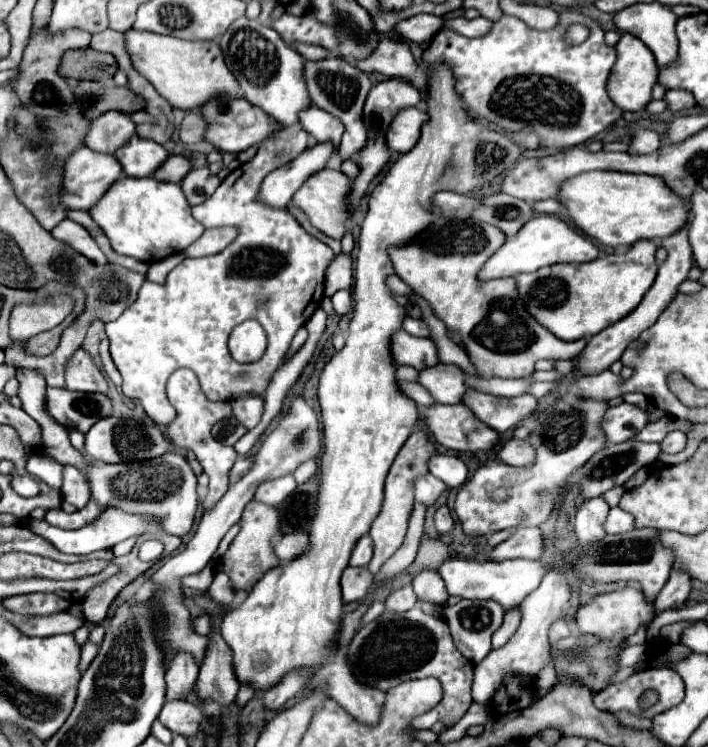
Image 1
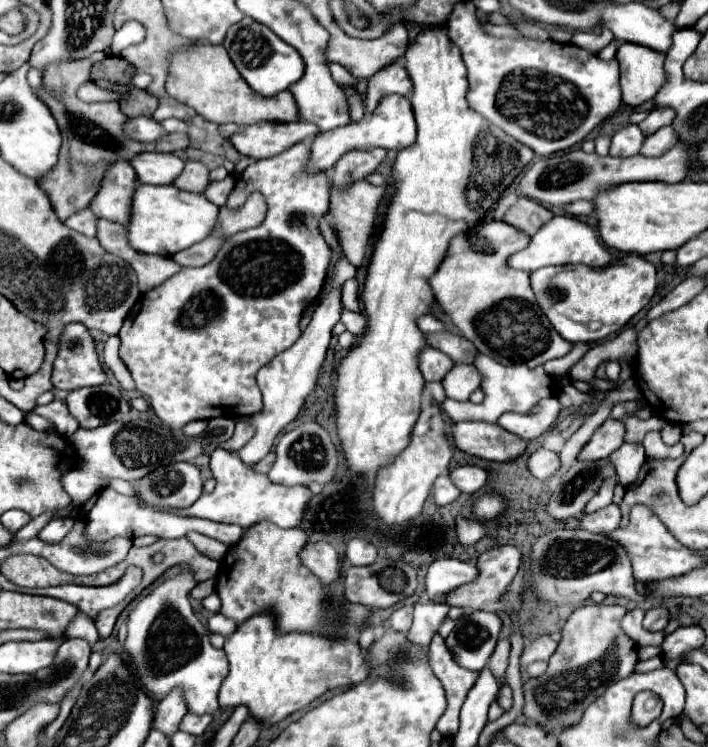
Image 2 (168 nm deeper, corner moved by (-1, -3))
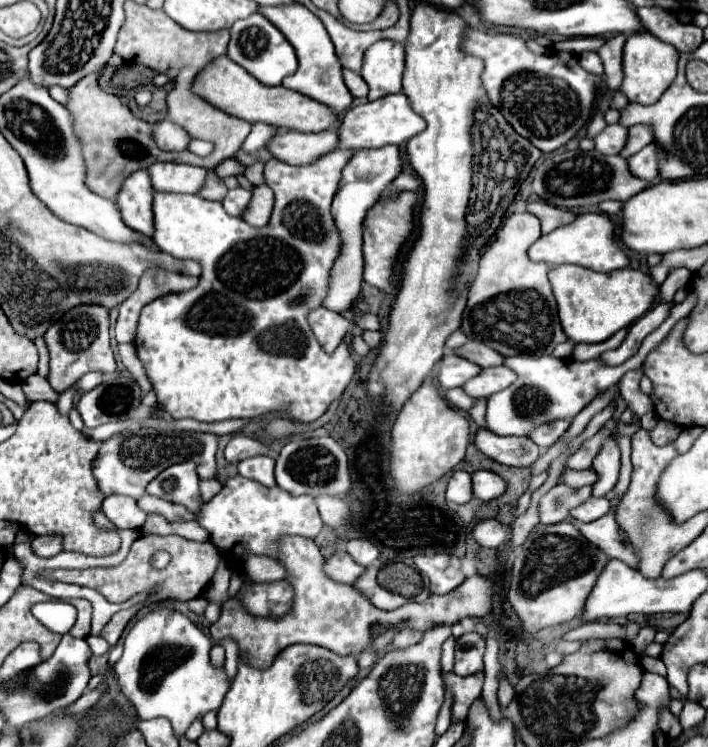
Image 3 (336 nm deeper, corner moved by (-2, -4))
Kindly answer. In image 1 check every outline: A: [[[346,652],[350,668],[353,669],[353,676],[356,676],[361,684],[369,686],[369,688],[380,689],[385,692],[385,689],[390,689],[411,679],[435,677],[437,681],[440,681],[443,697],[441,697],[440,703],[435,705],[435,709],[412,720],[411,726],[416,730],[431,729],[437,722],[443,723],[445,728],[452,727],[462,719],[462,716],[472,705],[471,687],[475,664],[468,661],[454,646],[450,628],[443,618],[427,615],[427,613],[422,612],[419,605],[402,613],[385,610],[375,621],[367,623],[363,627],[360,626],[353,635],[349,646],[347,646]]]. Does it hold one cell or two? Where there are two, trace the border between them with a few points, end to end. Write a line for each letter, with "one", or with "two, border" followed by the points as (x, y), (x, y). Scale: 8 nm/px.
A: one

